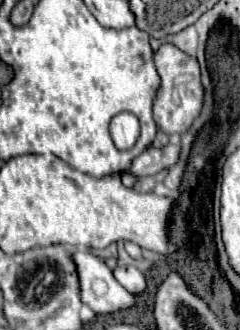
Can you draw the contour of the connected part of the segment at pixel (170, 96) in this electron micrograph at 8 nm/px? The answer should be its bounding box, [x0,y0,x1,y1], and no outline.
[154,44,204,134]

